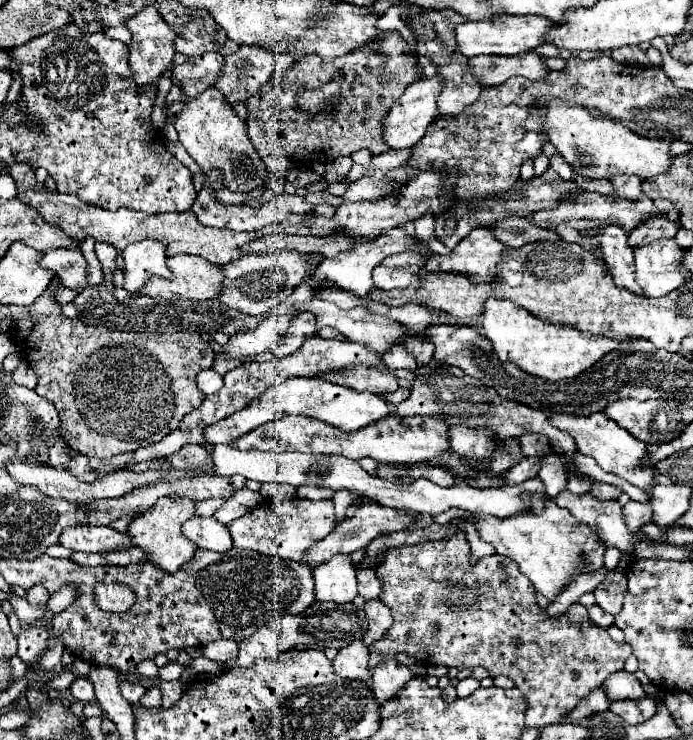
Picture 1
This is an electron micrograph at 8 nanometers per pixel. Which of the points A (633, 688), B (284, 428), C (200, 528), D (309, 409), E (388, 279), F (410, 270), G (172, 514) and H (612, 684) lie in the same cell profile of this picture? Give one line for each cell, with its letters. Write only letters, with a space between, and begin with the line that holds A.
A H
B
C
D
E F
G

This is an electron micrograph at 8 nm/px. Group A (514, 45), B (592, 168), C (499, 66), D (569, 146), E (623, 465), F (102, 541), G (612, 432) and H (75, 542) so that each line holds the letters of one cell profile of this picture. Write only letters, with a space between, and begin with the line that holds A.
A
B D
C
E G
F H

